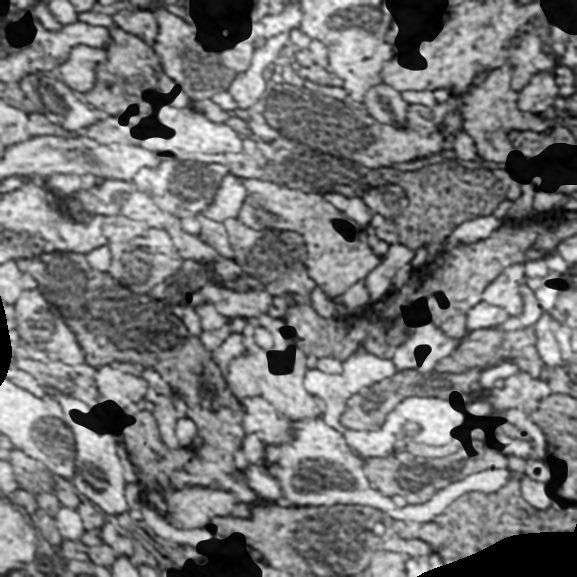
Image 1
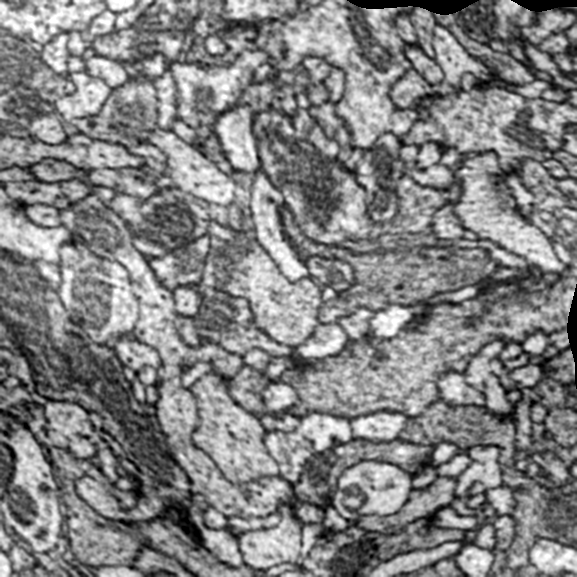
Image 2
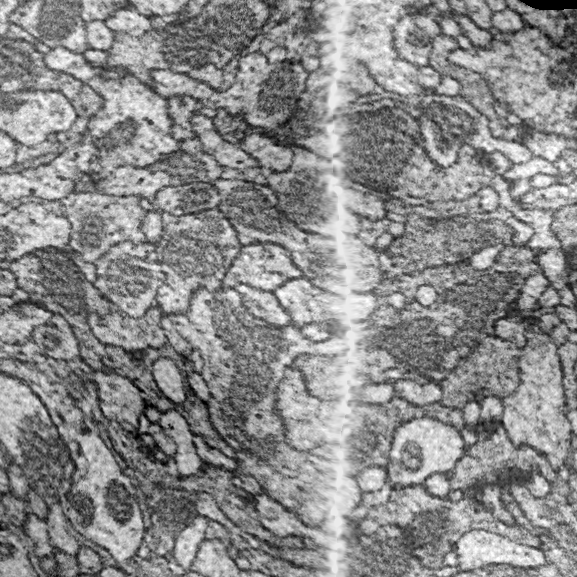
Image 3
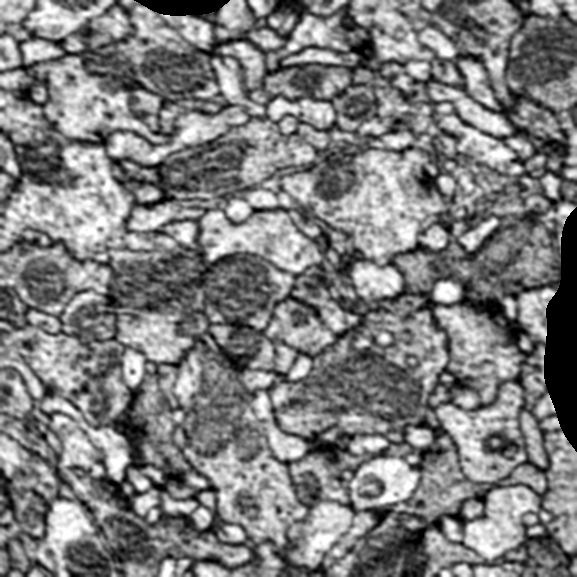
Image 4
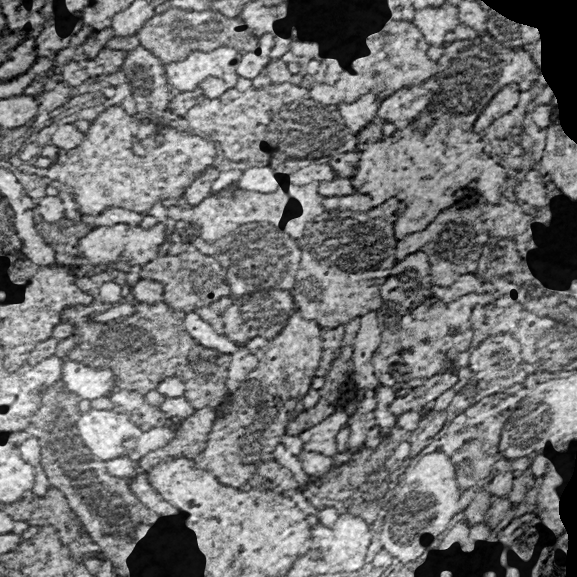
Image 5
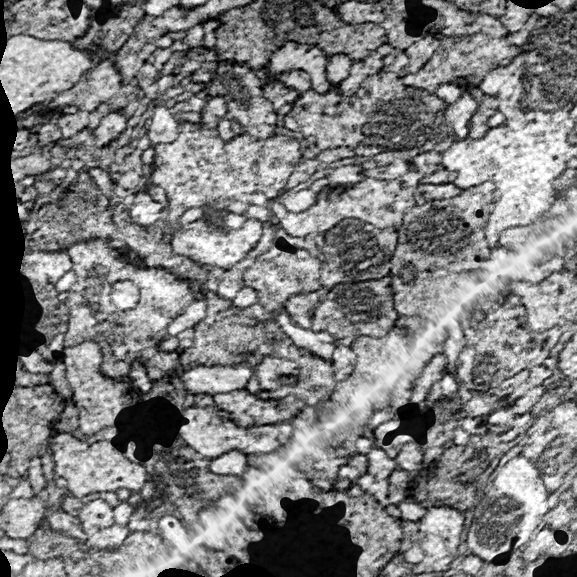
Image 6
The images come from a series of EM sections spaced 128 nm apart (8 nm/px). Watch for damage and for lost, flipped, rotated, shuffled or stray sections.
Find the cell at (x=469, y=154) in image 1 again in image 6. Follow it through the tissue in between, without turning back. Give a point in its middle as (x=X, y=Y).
(x=144, y=212)

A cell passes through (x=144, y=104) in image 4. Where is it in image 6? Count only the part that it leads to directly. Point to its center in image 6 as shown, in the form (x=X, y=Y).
(x=419, y=54)

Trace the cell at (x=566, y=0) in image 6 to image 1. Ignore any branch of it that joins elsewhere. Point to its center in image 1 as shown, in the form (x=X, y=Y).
(x=63, y=11)

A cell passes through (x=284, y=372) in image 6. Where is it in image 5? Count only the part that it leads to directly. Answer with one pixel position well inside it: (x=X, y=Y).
(x=172, y=388)

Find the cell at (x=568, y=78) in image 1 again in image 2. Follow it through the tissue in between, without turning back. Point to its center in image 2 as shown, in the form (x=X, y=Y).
(x=556, y=169)

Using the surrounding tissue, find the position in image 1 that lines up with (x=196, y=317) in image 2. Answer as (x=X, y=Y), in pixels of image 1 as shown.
(x=249, y=257)

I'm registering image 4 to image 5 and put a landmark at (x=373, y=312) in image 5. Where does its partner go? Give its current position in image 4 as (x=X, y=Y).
(x=126, y=347)

